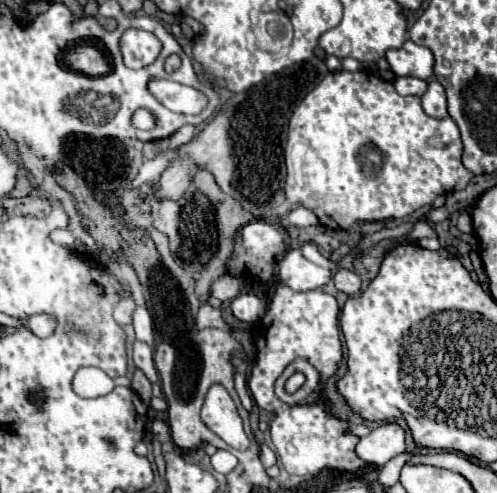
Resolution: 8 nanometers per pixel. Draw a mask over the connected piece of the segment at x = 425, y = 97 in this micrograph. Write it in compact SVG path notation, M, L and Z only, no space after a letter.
M429 79L427 91L421 95L421 103L427 115L431 117L445 117L447 115L447 103L445 103L445 89L437 79Z

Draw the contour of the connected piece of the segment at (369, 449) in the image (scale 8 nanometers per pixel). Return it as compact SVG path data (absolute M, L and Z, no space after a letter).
M385 423L381 427L377 427L375 431L371 431L371 435L361 437L361 441L357 443L357 449L355 449L355 453L363 461L373 463L373 465L385 465L389 459L393 459L395 455L399 455L403 451L405 451L405 429L399 423Z

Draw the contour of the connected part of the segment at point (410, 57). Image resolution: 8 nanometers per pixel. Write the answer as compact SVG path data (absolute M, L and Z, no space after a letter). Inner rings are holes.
M405 39L403 47L387 51L385 59L389 61L395 75L419 79L429 79L433 75L433 53L411 39Z

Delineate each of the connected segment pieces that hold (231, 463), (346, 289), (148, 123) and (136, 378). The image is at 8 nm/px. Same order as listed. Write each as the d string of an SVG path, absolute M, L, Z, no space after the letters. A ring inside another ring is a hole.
M217 451L213 457L211 457L211 465L215 471L227 475L231 473L235 467L237 467L237 459L229 453L229 451Z
M339 267L337 271L335 271L335 275L333 275L333 279L335 279L335 287L339 289L339 291L343 291L345 295L359 295L359 291L361 291L361 279L359 279L359 275L355 273L355 271L351 271L351 269L343 269L343 267Z
M137 109L135 113L133 113L133 117L131 117L131 123L133 123L133 127L137 127L137 129L143 129L143 131L149 131L149 129L153 129L155 127L155 121L157 121L157 117L153 115L153 111L149 111L149 109Z
M135 369L133 371L133 379L131 379L131 389L141 397L143 403L149 405L149 399L151 399L151 383L147 381L147 377L143 375L141 369Z

